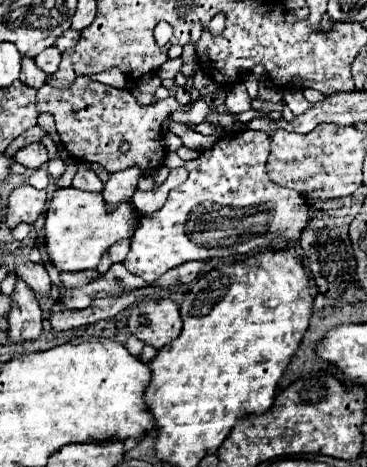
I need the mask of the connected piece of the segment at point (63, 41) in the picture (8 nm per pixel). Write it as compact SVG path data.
M68 29L68 31L64 31L64 33L54 41L54 47L56 47L60 53L64 53L66 49L70 49L70 47L74 47L74 45L76 45L78 37L80 37L80 31Z

